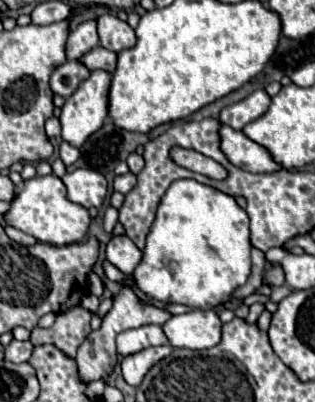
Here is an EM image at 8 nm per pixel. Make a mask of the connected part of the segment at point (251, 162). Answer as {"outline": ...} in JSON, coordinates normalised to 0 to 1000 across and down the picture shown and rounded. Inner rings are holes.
{"outline":[[[698,316],[698,366],[717,396],[794,430],[863,430],[883,425],[889,410],[863,400],[851,376],[819,356],[794,351],[768,326],[743,326],[737,316]]]}

